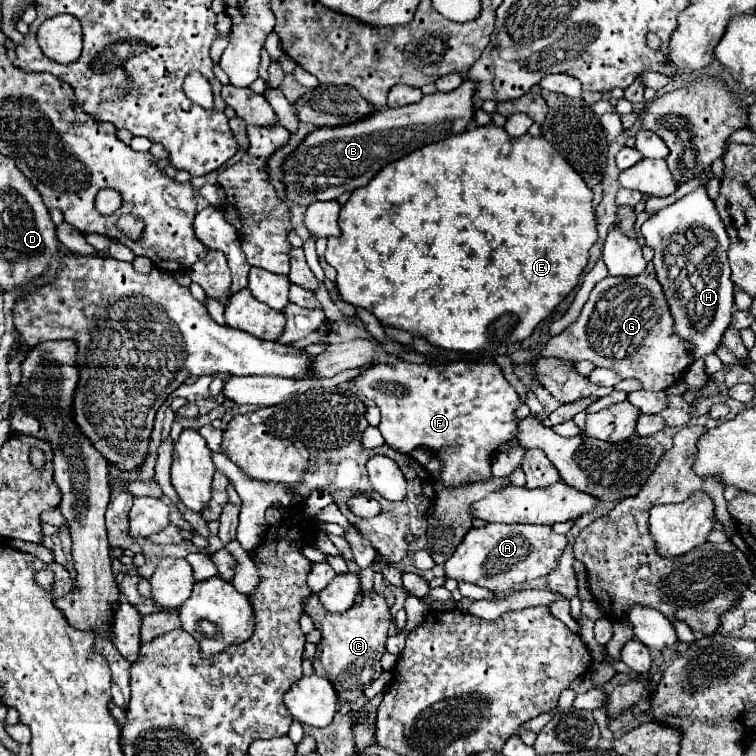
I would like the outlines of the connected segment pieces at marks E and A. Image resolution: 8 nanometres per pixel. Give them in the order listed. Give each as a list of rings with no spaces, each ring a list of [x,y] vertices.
[[[478,125],[466,129],[464,135],[452,135],[442,143],[430,143],[398,161],[392,167],[384,167],[366,187],[352,191],[346,205],[340,211],[340,239],[328,239],[326,261],[338,271],[336,285],[344,301],[364,307],[374,313],[382,325],[396,325],[410,333],[424,335],[432,345],[450,351],[478,351],[478,349],[498,349],[502,343],[514,343],[526,339],[534,327],[552,313],[552,309],[578,285],[580,273],[588,263],[588,249],[598,239],[596,219],[592,209],[592,191],[584,179],[546,143],[542,137],[530,133],[520,137],[510,137],[502,127]]]
[[[486,525],[470,529],[452,557],[444,563],[448,579],[474,583],[494,593],[512,591],[516,585],[544,577],[556,567],[566,537],[554,533],[548,525]]]

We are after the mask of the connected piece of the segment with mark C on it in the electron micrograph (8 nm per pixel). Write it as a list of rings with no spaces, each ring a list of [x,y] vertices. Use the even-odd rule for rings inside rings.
[[[370,591],[370,595],[364,595],[362,603],[358,607],[352,607],[344,613],[328,613],[320,601],[318,595],[310,595],[306,601],[306,613],[314,619],[316,627],[322,631],[322,641],[318,643],[316,655],[314,655],[314,671],[320,677],[326,677],[334,691],[338,693],[340,703],[354,703],[364,695],[364,689],[374,683],[380,673],[380,657],[384,655],[386,637],[388,637],[388,623],[390,623],[390,611],[388,603],[382,595]]]

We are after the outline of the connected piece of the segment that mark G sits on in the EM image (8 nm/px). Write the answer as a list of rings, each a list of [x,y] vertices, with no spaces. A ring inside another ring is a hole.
[[[648,271],[642,273],[642,275],[636,275],[636,277],[606,277],[606,279],[602,279],[600,283],[596,283],[596,287],[592,289],[592,293],[590,293],[590,297],[588,297],[588,301],[586,301],[586,305],[584,305],[580,317],[578,317],[570,327],[566,327],[560,335],[552,337],[552,339],[542,347],[540,357],[556,357],[556,359],[562,359],[562,361],[574,361],[574,363],[586,359],[586,361],[594,363],[596,367],[606,367],[606,369],[616,371],[622,379],[638,379],[638,381],[644,385],[644,389],[648,389],[648,391],[664,391],[664,389],[668,389],[670,385],[674,385],[676,381],[680,381],[680,379],[684,377],[686,369],[688,369],[688,367],[692,365],[692,361],[694,361],[688,343],[684,343],[684,341],[674,333],[674,329],[672,329],[672,317],[670,317],[670,311],[668,311],[664,293],[660,295],[660,283],[654,279],[654,273],[648,273]]]

